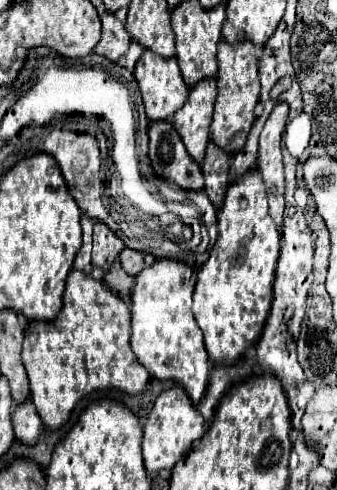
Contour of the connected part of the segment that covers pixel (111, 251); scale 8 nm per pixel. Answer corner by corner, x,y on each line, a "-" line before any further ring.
94,221
92,265
96,265
102,271
106,271
110,267
110,263
116,261
116,257
120,255
122,249
124,249
122,239
110,227
102,225
102,221

